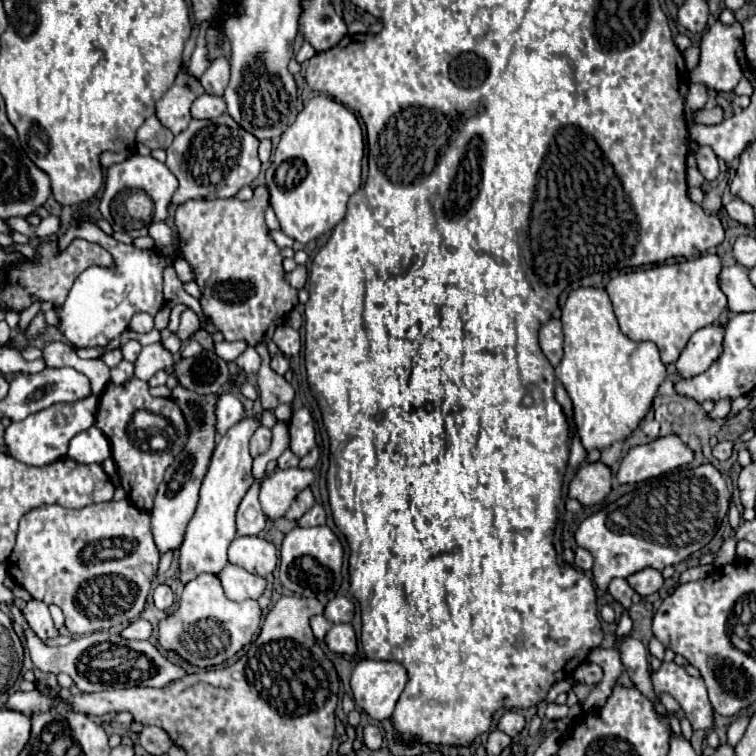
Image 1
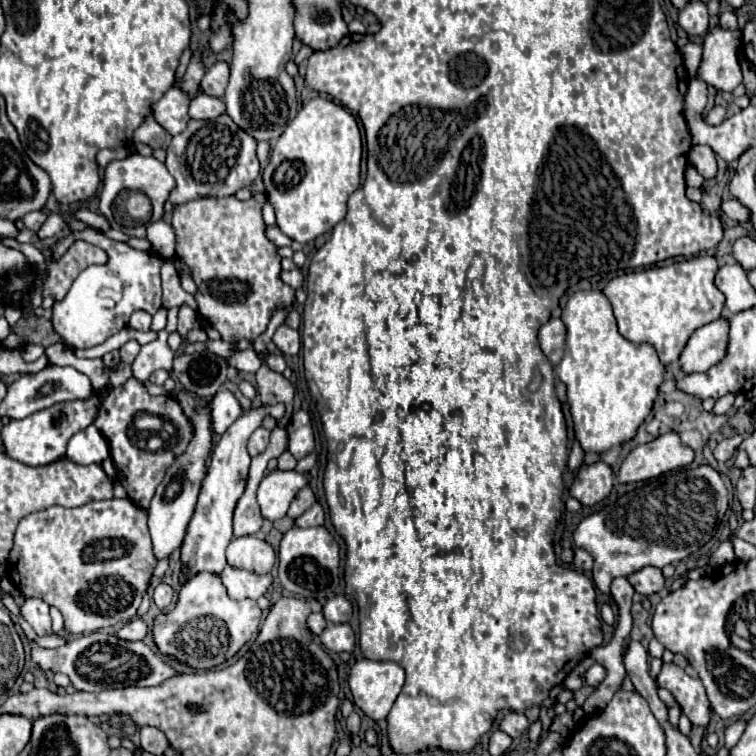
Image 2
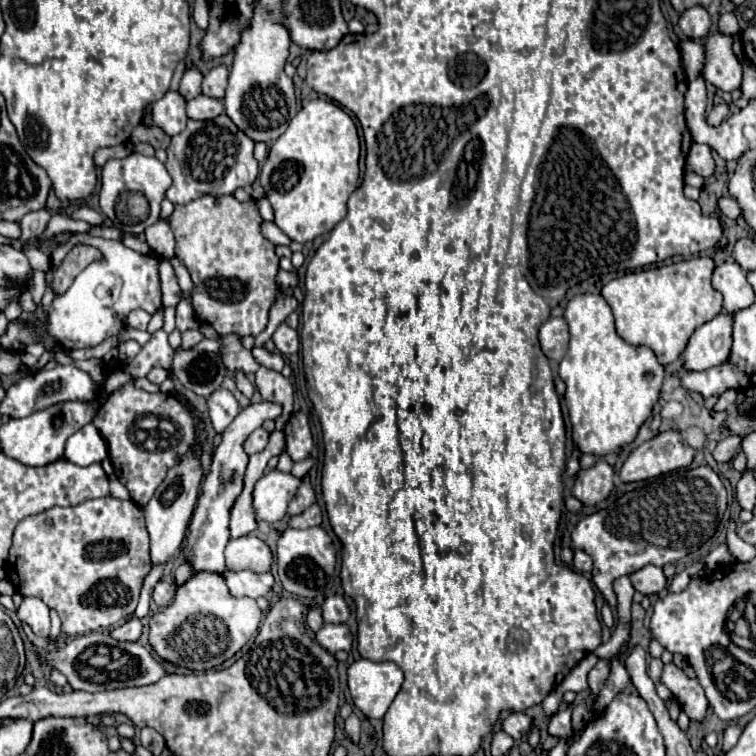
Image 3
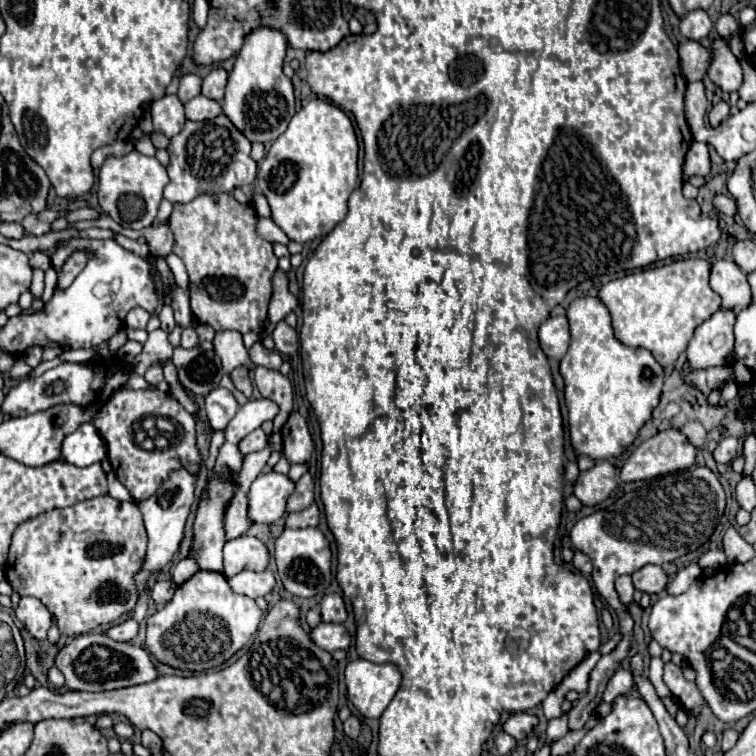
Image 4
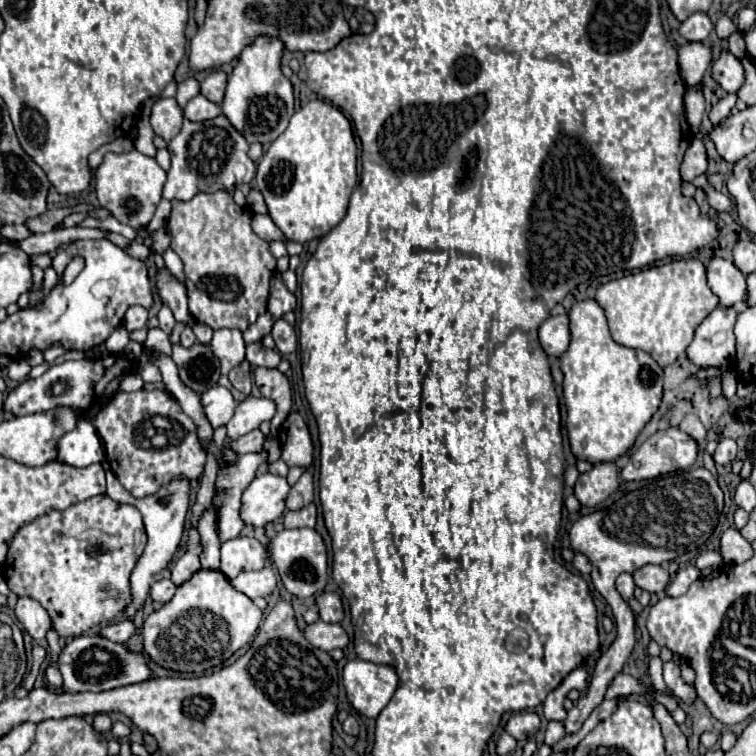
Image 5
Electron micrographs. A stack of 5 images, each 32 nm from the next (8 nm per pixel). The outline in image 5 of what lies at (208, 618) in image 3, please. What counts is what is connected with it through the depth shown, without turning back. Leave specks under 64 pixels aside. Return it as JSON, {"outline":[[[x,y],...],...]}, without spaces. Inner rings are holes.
{"outline":[[[198,570],[194,572],[190,580],[178,586],[170,602],[154,610],[144,620],[144,630],[142,630],[144,654],[148,654],[148,658],[156,666],[176,670],[176,672],[180,670],[180,672],[190,672],[190,674],[202,674],[204,670],[222,666],[236,650],[248,644],[256,636],[260,620],[262,620],[262,610],[248,596],[234,590],[228,578],[220,570]]]}

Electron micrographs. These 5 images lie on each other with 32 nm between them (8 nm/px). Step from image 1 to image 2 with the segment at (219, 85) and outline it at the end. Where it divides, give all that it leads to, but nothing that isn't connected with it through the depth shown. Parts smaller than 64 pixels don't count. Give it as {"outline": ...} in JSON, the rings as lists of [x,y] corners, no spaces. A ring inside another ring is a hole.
{"outline":[[[216,62],[202,78],[202,92],[208,96],[222,98],[230,76],[230,66],[226,62]]]}

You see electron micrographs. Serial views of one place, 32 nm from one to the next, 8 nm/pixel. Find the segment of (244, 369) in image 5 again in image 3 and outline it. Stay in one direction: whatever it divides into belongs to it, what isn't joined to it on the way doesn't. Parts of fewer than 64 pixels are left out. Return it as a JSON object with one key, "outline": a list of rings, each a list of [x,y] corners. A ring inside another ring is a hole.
{"outline":[[[236,370],[236,374],[234,374],[234,380],[236,380],[236,388],[244,394],[244,396],[248,396],[248,398],[252,398],[252,394],[254,394],[254,385],[246,378],[246,374],[242,372],[242,370]]]}

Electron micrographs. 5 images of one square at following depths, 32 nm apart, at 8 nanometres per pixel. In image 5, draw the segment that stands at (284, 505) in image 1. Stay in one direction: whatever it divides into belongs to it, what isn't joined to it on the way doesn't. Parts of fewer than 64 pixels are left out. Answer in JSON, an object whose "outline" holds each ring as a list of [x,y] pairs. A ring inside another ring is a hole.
{"outline":[[[276,474],[256,476],[242,494],[240,518],[246,526],[258,528],[278,520],[284,514],[284,502],[290,492],[286,478]]]}

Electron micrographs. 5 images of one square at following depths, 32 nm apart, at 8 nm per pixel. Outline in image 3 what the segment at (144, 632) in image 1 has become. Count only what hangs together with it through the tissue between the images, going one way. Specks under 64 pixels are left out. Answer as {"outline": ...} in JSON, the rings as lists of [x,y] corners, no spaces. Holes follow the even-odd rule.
{"outline":[[[130,618],[122,626],[110,630],[110,636],[116,640],[122,640],[122,642],[134,642],[140,638],[140,634],[142,634],[142,622],[138,618]]]}

